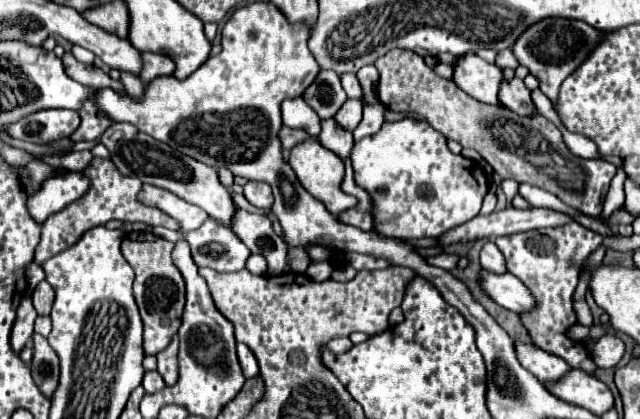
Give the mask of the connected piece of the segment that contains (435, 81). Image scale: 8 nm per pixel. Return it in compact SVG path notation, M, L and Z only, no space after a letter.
M392 49L374 65L380 71L378 99L390 111L418 113L446 139L478 151L502 179L538 185L584 215L602 213L604 193L616 167L604 159L584 159L570 153L560 129L546 117L520 117L506 107L478 103L458 89L454 81L438 77L420 55L404 49Z

